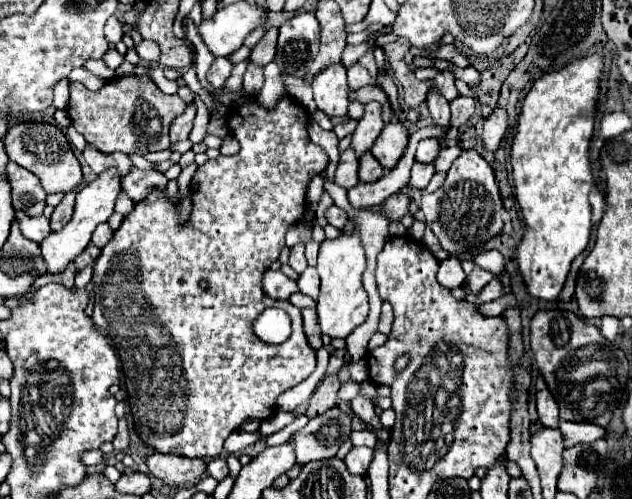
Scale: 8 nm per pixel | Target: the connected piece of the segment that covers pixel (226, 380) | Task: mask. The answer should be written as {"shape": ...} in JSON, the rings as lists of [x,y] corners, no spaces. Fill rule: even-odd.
{"shape":[[[283,97],[277,103],[277,109],[273,109],[273,111],[261,107],[257,101],[233,107],[231,117],[229,117],[229,127],[231,127],[231,133],[235,135],[235,139],[239,141],[241,151],[233,157],[219,155],[215,161],[207,161],[203,167],[197,169],[197,173],[193,177],[195,185],[193,185],[193,193],[191,193],[191,199],[193,199],[191,219],[185,225],[179,225],[179,207],[173,207],[169,203],[165,191],[153,191],[153,195],[149,195],[149,199],[145,199],[145,203],[137,203],[135,209],[125,217],[123,225],[113,233],[113,239],[103,247],[99,259],[95,261],[93,323],[101,333],[105,333],[109,337],[109,341],[113,343],[113,347],[119,353],[121,367],[123,367],[123,373],[125,373],[125,389],[127,389],[131,413],[133,413],[133,419],[135,419],[135,429],[141,435],[141,439],[155,451],[175,453],[175,455],[183,455],[183,457],[219,457],[223,441],[245,419],[269,419],[277,409],[275,407],[277,397],[283,391],[287,391],[287,389],[299,385],[301,381],[305,381],[315,371],[315,351],[309,347],[309,343],[305,339],[301,311],[297,307],[293,307],[289,301],[273,301],[273,299],[265,297],[263,291],[261,291],[261,275],[269,269],[269,265],[273,261],[279,259],[279,253],[285,247],[287,229],[291,225],[299,223],[305,215],[305,193],[307,193],[307,185],[309,185],[311,177],[323,173],[325,167],[327,167],[327,161],[329,161],[327,153],[319,145],[311,143],[309,133],[307,133],[307,121],[309,121],[309,113],[303,107],[299,107],[295,101],[291,101],[289,97]],[[203,279],[209,281],[207,291],[203,291],[199,287],[199,283]],[[267,307],[279,307],[291,317],[293,333],[285,343],[267,345],[253,333],[251,327],[253,327],[255,317],[261,311],[265,311]]]}

